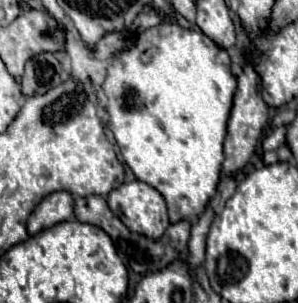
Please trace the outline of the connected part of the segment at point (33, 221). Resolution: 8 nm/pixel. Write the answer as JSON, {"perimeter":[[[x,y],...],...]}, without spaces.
{"perimeter":[[[52,192],[28,218],[28,232],[30,236],[58,224],[74,218],[74,198],[68,192]]]}

